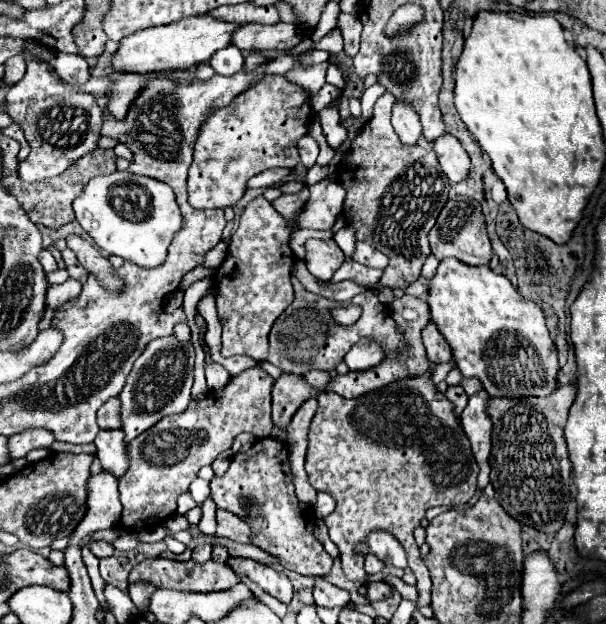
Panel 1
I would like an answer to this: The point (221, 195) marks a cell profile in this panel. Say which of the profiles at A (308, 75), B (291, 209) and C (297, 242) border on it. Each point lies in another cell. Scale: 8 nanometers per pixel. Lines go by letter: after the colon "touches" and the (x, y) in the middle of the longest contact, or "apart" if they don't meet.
A: touches (291, 82)
B: apart
C: apart

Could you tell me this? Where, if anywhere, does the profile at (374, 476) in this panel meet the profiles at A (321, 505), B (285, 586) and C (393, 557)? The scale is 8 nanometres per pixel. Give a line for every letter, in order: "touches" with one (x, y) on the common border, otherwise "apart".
A: touches (333, 499)
B: apart
C: touches (385, 531)

